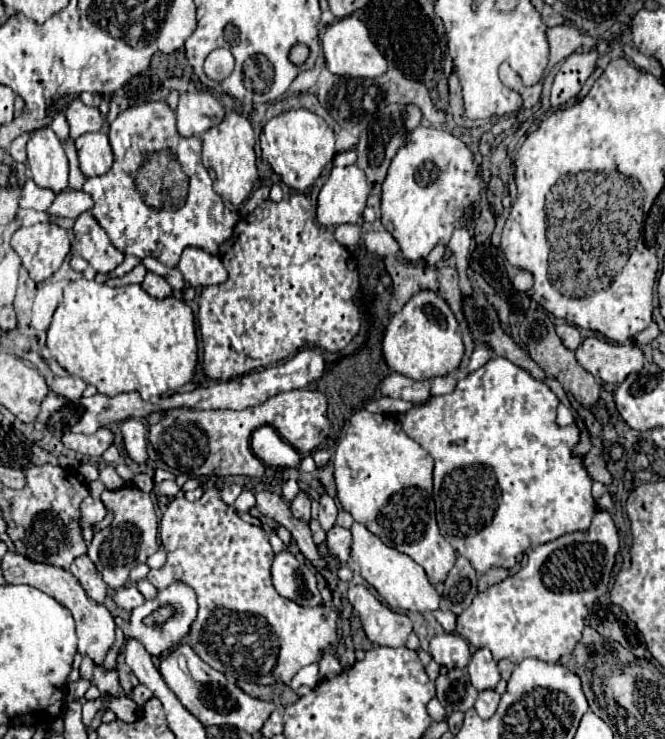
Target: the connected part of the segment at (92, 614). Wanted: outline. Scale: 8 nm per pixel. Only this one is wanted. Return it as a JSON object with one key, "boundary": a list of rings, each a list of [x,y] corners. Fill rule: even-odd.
{"boundary":[[[12,550],[6,552],[6,556],[2,558],[2,574],[4,580],[8,584],[28,584],[34,586],[42,592],[46,592],[48,596],[52,596],[56,602],[64,604],[64,608],[68,608],[76,620],[76,634],[78,634],[78,652],[82,656],[88,656],[96,666],[100,666],[108,654],[108,650],[114,646],[114,632],[116,632],[116,624],[112,614],[108,612],[106,606],[100,606],[98,602],[92,602],[86,592],[82,590],[82,586],[78,584],[78,580],[56,566],[48,566],[48,564],[38,564],[32,562]]]}

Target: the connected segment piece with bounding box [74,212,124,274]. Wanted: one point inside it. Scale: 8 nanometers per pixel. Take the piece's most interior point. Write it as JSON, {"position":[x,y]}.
{"position":[93,245]}

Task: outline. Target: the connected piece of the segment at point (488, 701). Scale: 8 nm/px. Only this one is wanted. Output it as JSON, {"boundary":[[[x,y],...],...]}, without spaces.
{"boundary":[[[484,690],[484,692],[478,694],[478,700],[476,700],[474,708],[476,708],[476,712],[482,720],[488,720],[488,718],[494,716],[498,704],[500,704],[500,694],[494,692],[494,690]]]}

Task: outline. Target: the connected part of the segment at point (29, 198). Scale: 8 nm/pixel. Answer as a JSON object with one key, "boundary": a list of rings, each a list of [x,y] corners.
{"boundary":[[[26,180],[22,188],[22,198],[20,198],[20,208],[32,208],[32,210],[48,210],[50,204],[54,202],[56,194],[48,188],[36,186],[32,180]]]}

